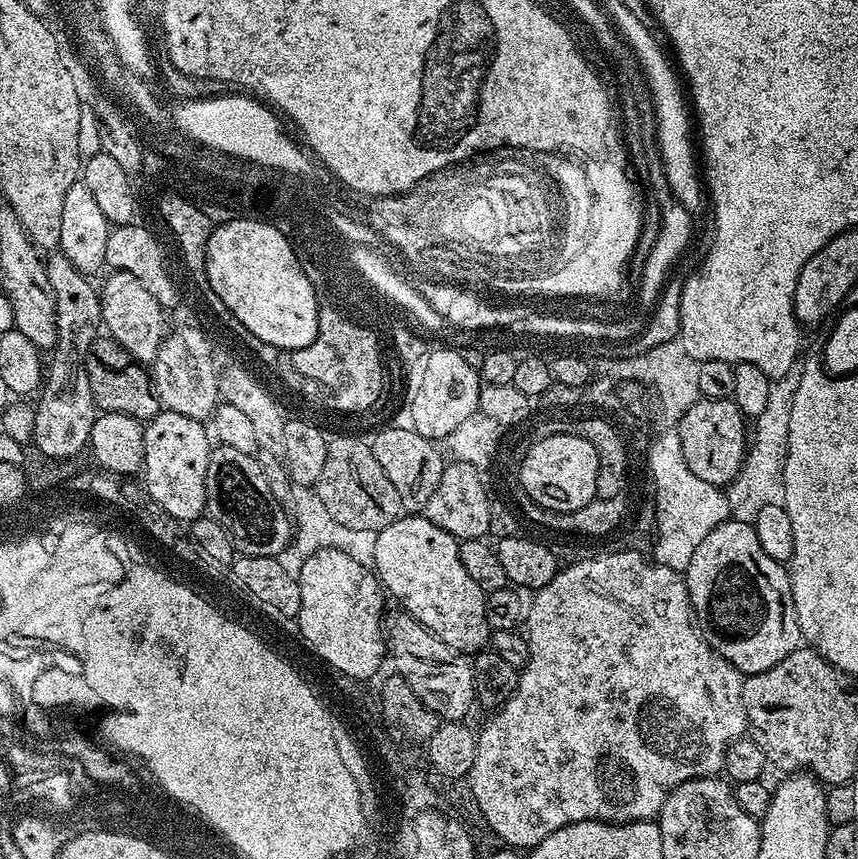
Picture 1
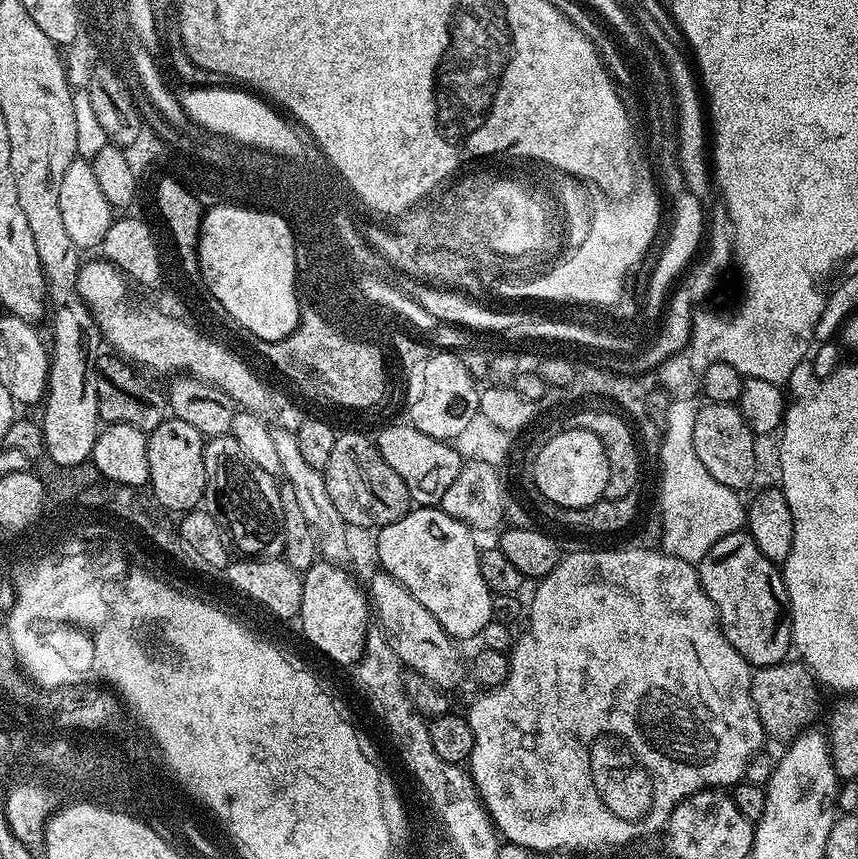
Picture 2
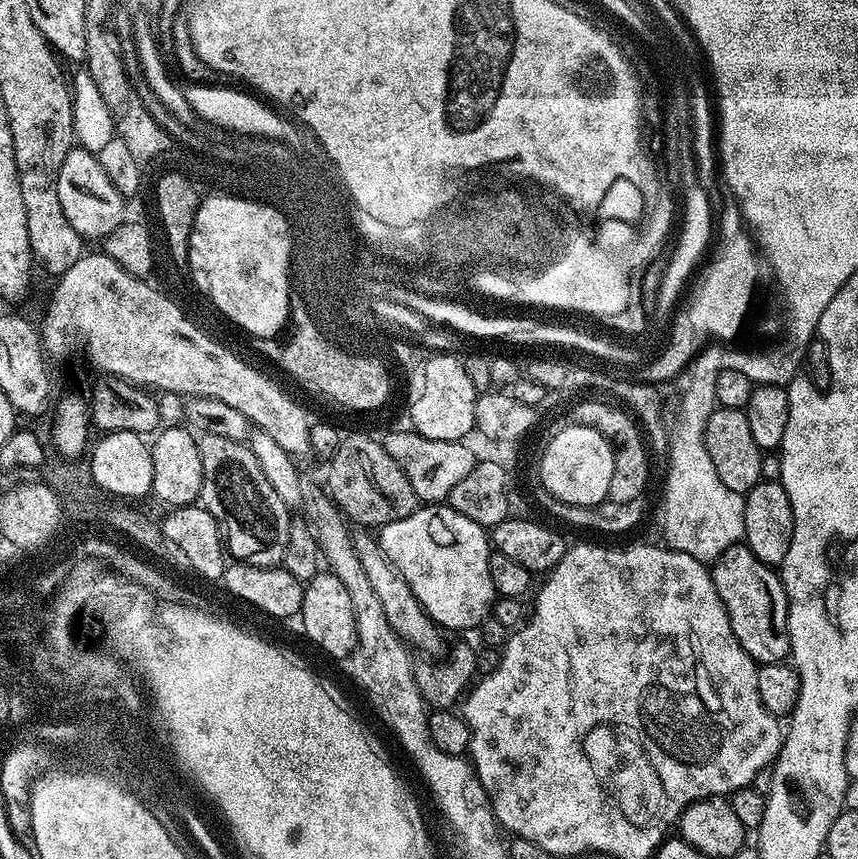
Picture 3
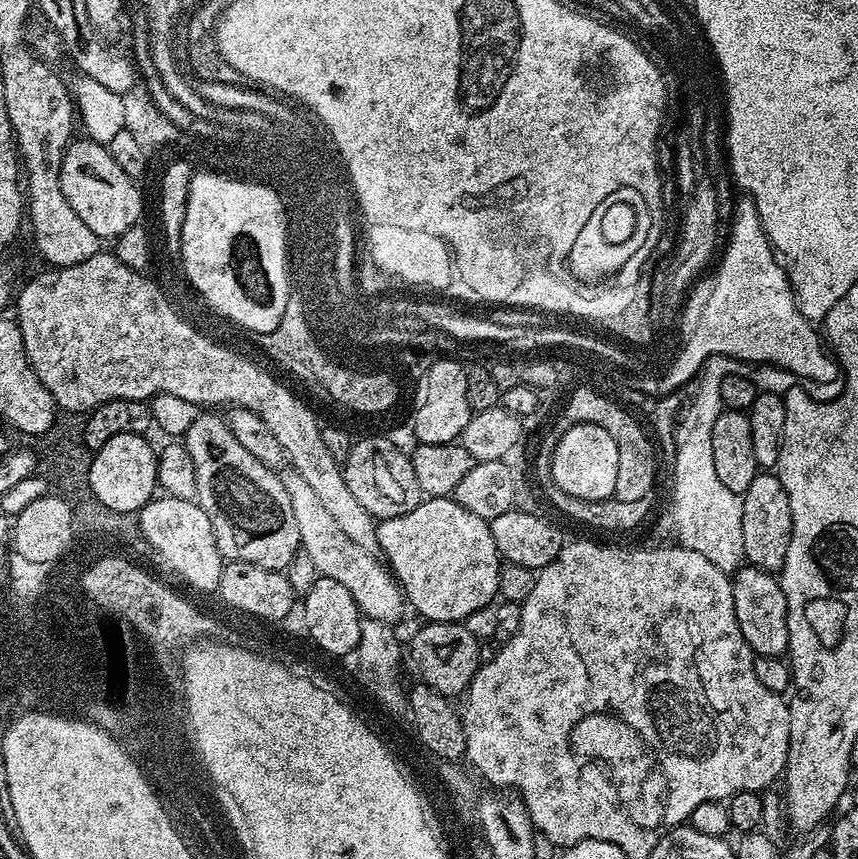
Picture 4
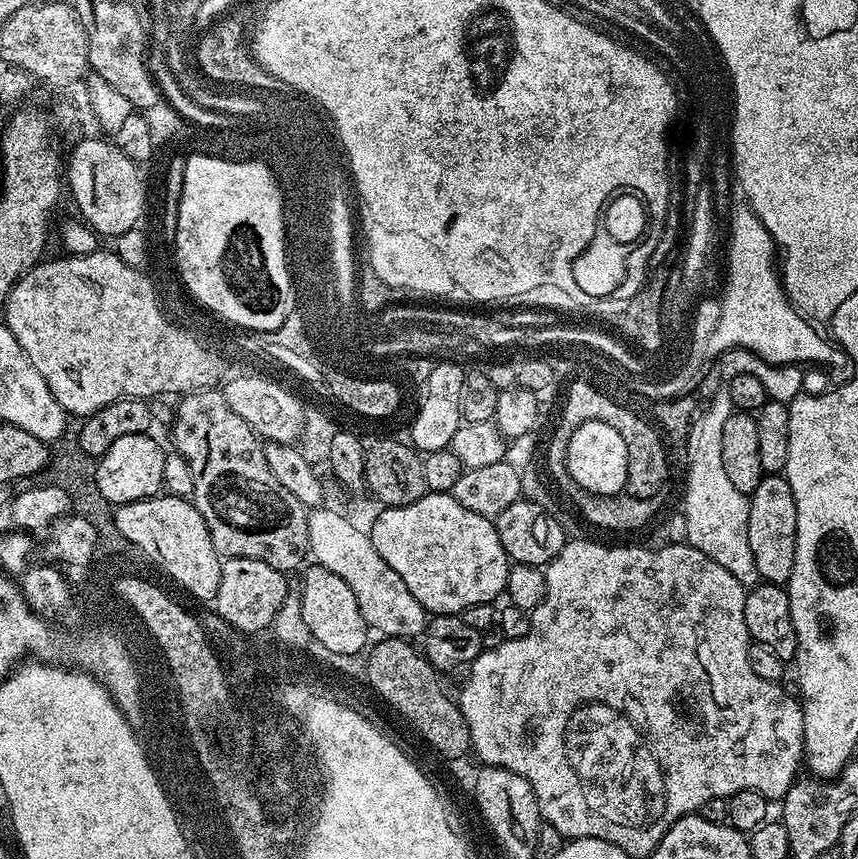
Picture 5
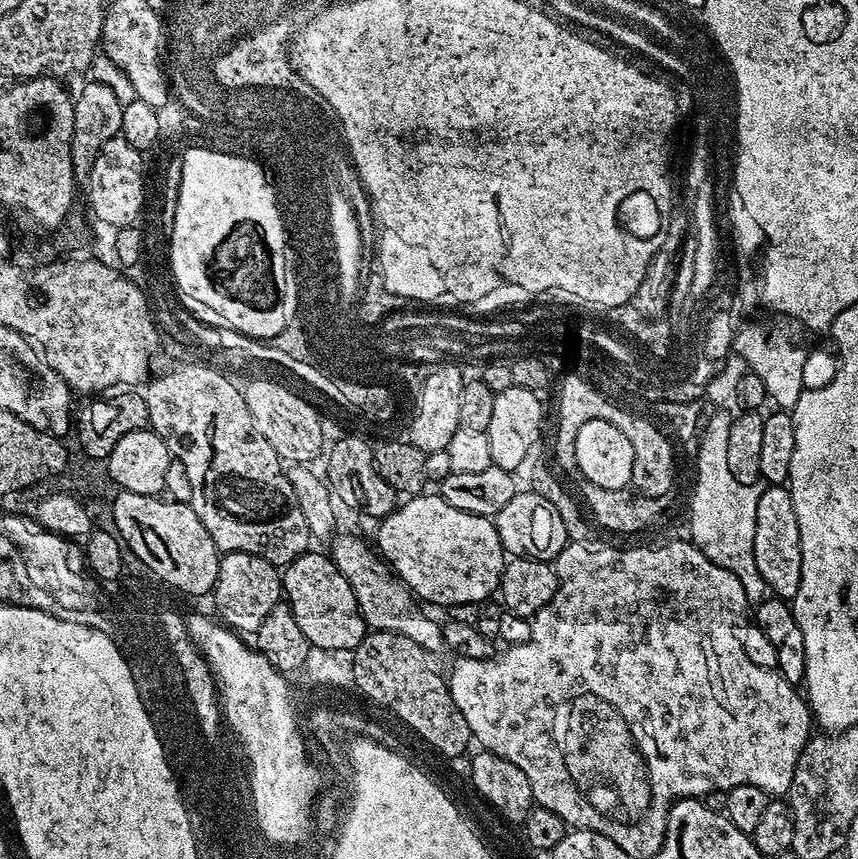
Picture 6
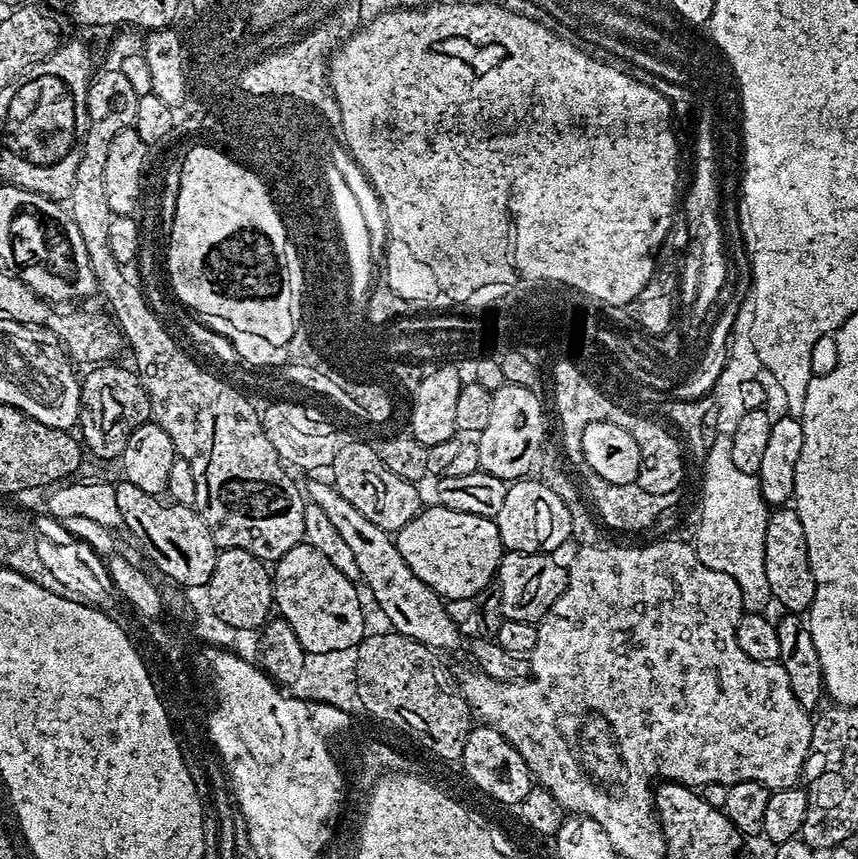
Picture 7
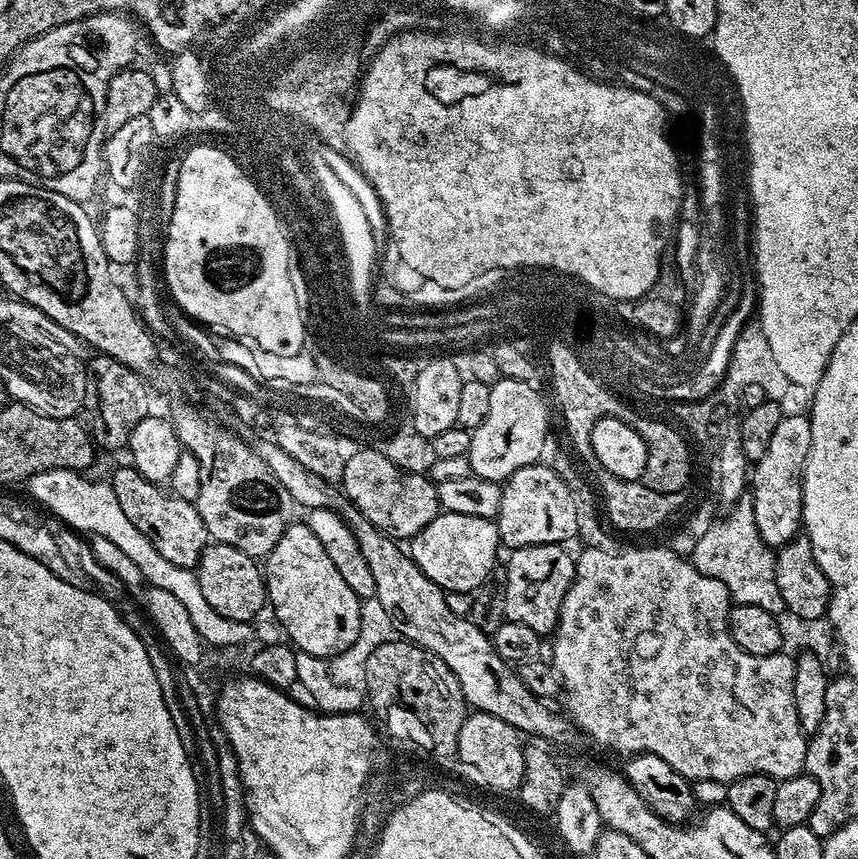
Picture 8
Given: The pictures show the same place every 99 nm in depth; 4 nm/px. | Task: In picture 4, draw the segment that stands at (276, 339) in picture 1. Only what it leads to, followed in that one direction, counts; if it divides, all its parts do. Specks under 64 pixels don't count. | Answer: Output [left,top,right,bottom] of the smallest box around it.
[180,175,286,333]

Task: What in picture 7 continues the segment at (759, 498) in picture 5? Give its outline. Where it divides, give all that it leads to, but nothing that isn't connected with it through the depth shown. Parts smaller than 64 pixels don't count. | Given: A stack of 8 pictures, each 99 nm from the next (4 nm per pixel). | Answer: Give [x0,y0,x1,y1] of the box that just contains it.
[766,506,814,614]

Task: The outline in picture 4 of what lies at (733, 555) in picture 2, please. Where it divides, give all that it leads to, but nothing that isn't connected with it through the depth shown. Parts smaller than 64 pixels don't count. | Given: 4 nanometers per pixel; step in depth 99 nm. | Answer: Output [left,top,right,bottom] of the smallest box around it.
[731,566,788,657]

